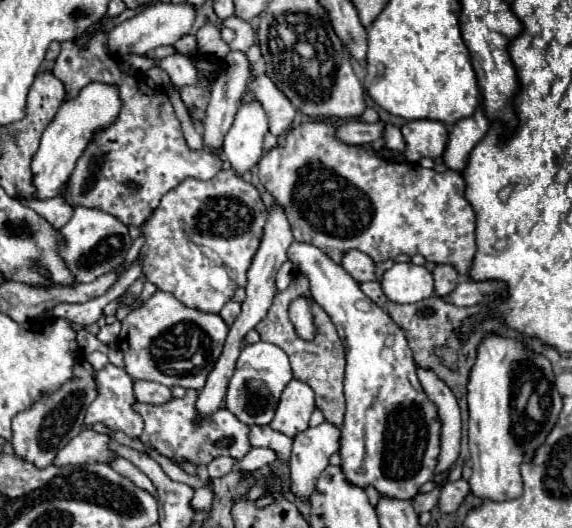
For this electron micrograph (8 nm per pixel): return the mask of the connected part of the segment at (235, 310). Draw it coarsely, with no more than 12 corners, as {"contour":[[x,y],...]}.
{"contour":[[235,300],[223,306],[219,316],[231,326],[241,312]]}

